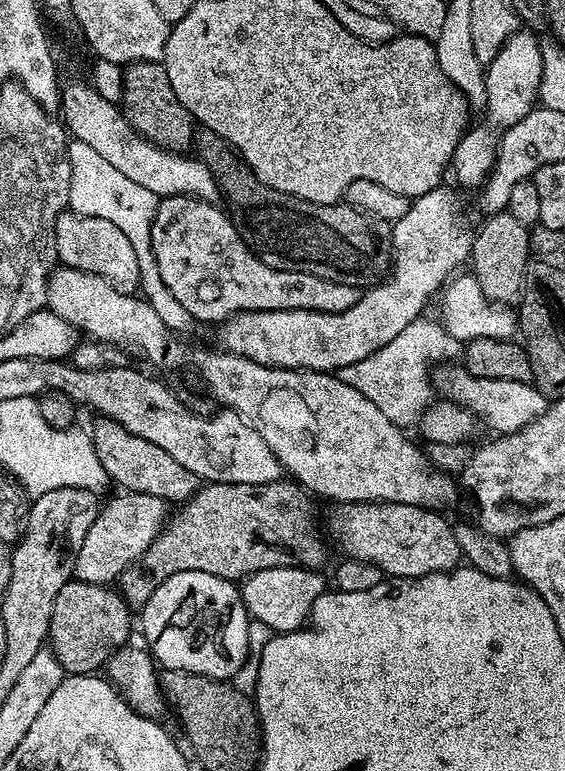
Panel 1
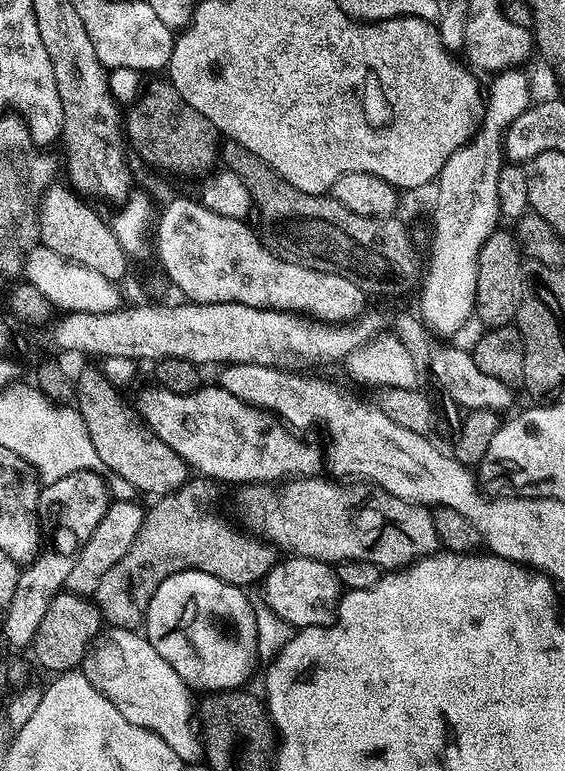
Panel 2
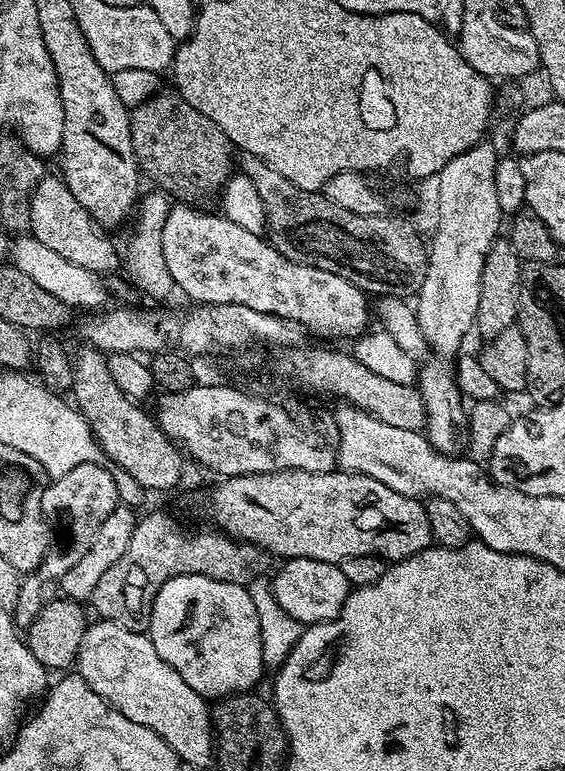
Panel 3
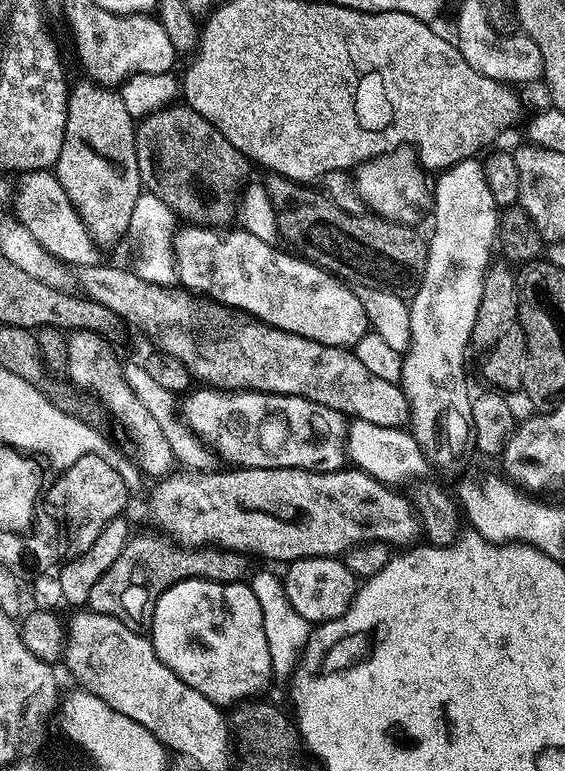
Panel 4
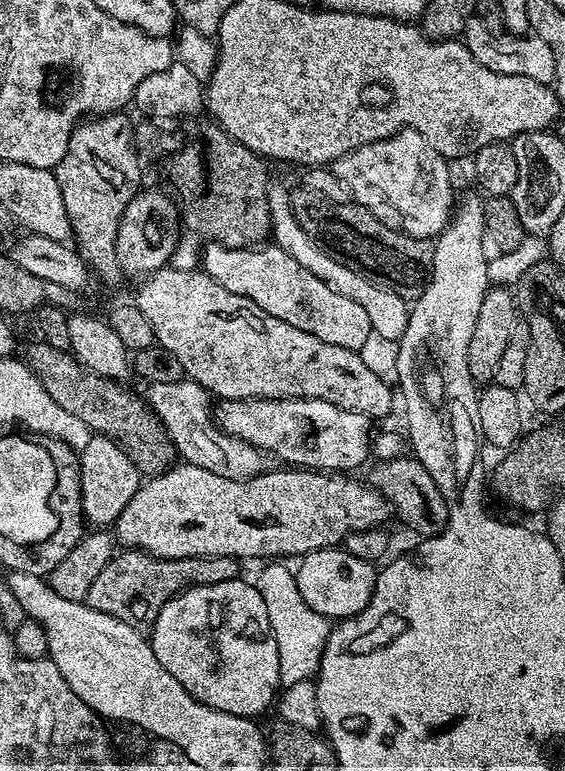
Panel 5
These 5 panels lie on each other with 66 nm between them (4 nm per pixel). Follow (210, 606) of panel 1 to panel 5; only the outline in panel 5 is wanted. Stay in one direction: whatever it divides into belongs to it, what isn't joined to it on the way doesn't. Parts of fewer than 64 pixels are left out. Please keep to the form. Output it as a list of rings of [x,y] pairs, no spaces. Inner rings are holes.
[[[244,578],[198,584],[179,592],[162,606],[155,624],[151,625],[150,643],[158,662],[182,682],[191,696],[214,710],[256,718],[271,704],[273,707],[281,691],[278,642],[274,642],[274,630],[270,630],[270,614],[266,614],[266,602],[262,602],[262,594],[258,594],[255,583],[248,581],[247,584]]]

